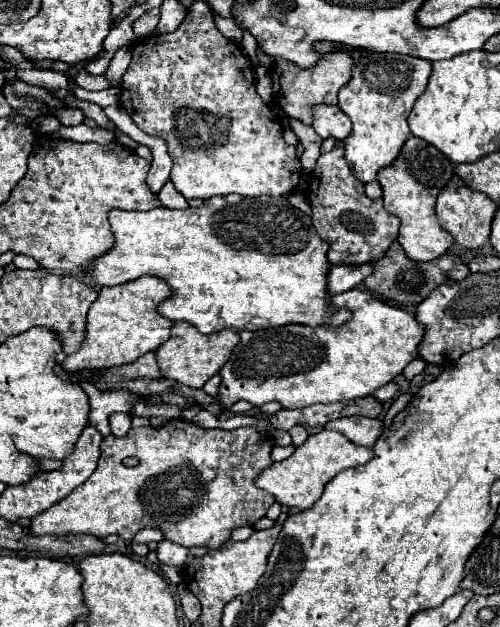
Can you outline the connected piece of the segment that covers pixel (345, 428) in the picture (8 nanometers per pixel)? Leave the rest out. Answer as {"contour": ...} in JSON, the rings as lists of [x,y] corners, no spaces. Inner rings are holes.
{"contour":[[[352,416],[352,418],[338,418],[326,424],[326,428],[344,434],[348,440],[352,440],[358,446],[372,446],[380,436],[382,422],[376,418]]]}

